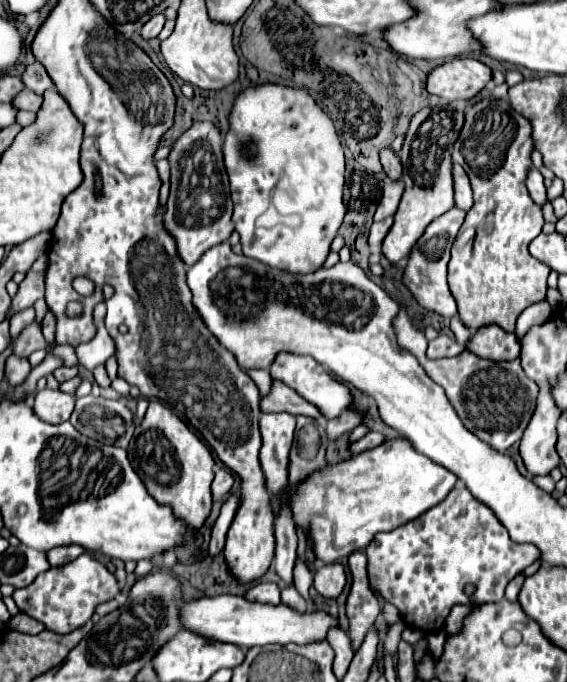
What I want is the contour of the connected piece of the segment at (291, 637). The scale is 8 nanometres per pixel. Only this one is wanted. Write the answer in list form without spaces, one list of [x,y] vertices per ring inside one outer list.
[[[220,594],[214,598],[204,596],[200,600],[192,600],[190,604],[184,604],[180,610],[182,610],[184,628],[190,628],[212,640],[236,644],[240,648],[266,646],[266,644],[308,646],[314,642],[324,642],[328,630],[338,626],[338,618],[330,616],[324,610],[298,612],[284,602],[280,602],[278,606],[262,604],[262,602],[250,602],[250,600],[244,600],[242,596],[230,596],[230,594]]]

